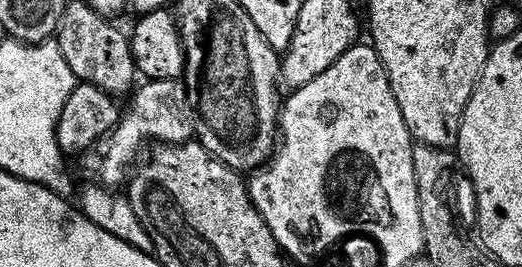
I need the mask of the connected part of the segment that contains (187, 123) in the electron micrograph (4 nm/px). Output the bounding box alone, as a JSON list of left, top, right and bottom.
[79,78,197,187]

